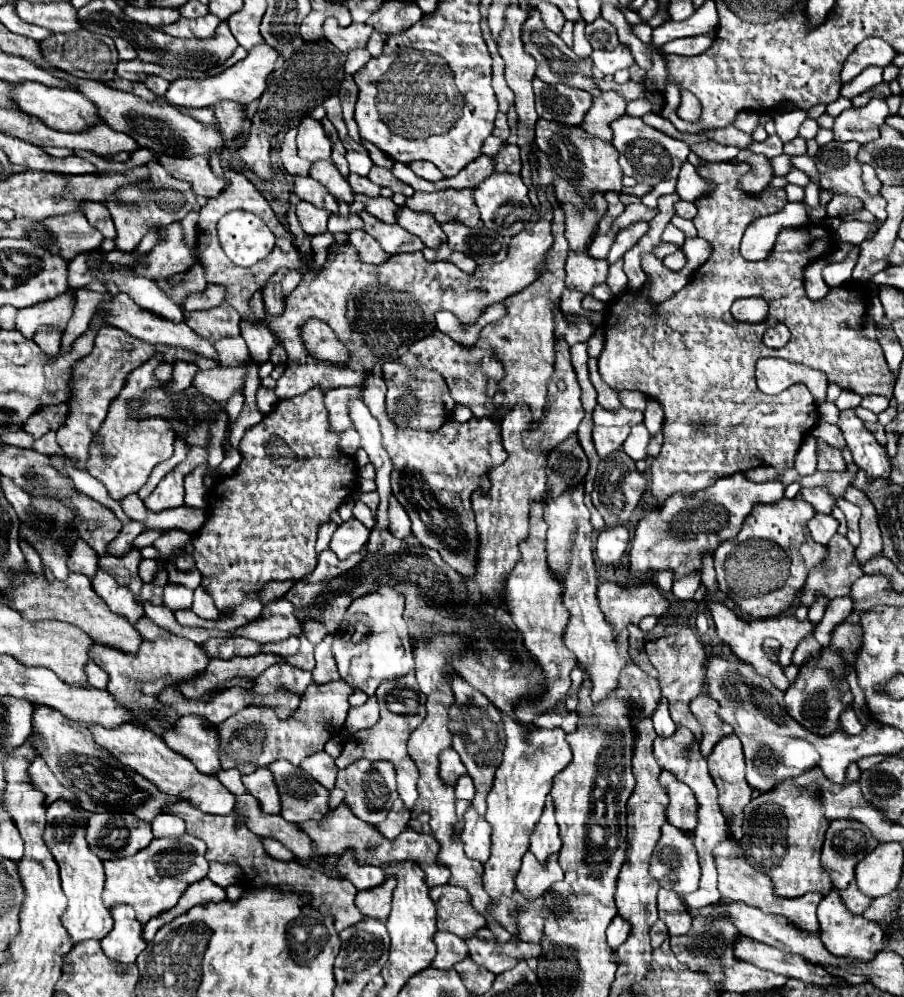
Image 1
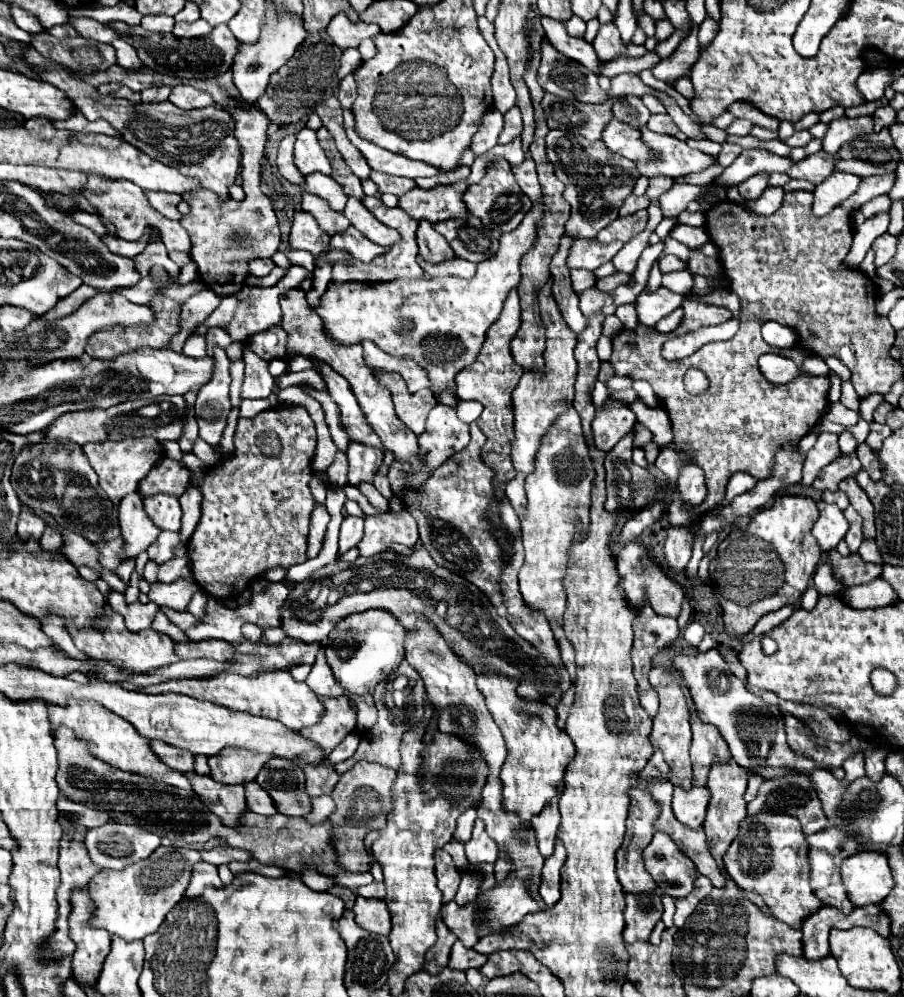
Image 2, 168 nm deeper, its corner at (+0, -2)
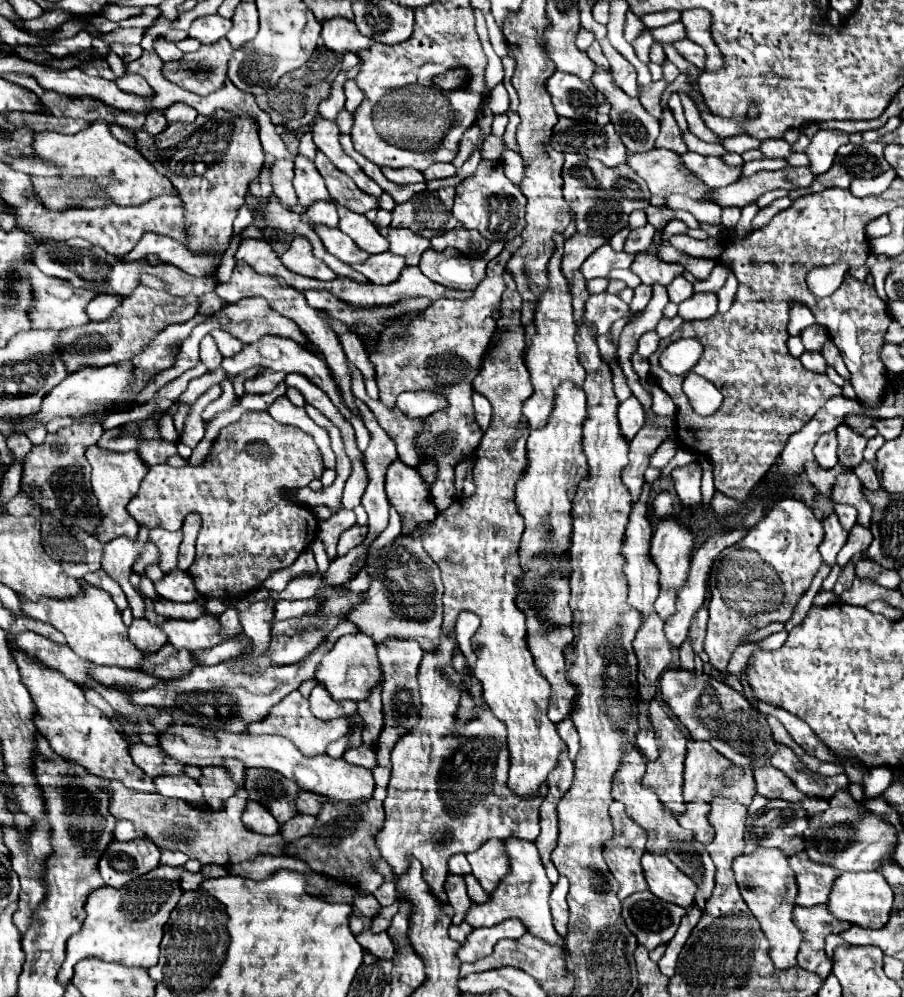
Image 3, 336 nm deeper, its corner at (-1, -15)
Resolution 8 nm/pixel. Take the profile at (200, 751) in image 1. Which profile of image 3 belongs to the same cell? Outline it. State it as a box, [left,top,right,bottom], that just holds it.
[129,742,183,778]

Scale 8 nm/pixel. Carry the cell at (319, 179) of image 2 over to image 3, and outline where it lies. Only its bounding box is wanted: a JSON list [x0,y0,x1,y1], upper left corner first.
[307,202,337,228]

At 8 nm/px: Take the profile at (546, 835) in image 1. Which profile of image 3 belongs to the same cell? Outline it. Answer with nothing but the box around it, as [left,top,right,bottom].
[549,876,569,938]

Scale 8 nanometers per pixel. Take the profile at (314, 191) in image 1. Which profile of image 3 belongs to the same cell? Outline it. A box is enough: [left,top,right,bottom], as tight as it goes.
[315,226,369,264]

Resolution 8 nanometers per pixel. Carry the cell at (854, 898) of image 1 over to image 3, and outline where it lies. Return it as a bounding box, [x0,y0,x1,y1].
[793,904,851,980]

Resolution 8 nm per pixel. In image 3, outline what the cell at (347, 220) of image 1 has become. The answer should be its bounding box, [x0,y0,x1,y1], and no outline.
[353,252,405,284]

